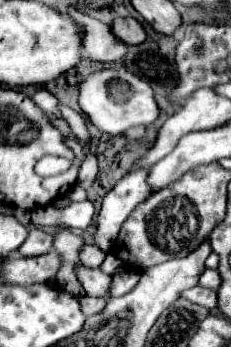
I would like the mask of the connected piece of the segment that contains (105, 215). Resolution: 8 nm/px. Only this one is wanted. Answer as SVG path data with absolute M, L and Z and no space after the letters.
M130 171L124 175L118 185L104 197L102 209L98 215L96 227L96 245L108 253L120 233L122 221L150 195L150 185L146 183L146 171Z

